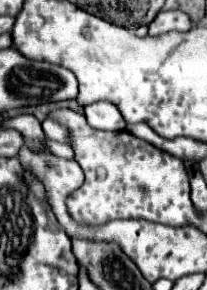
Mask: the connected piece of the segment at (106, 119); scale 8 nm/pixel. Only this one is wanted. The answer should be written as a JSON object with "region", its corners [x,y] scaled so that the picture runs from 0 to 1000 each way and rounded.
{"region":[[[531,352],[425,359],[406,372],[406,393],[415,393],[425,428],[464,448],[599,448],[609,441],[580,379]]]}

